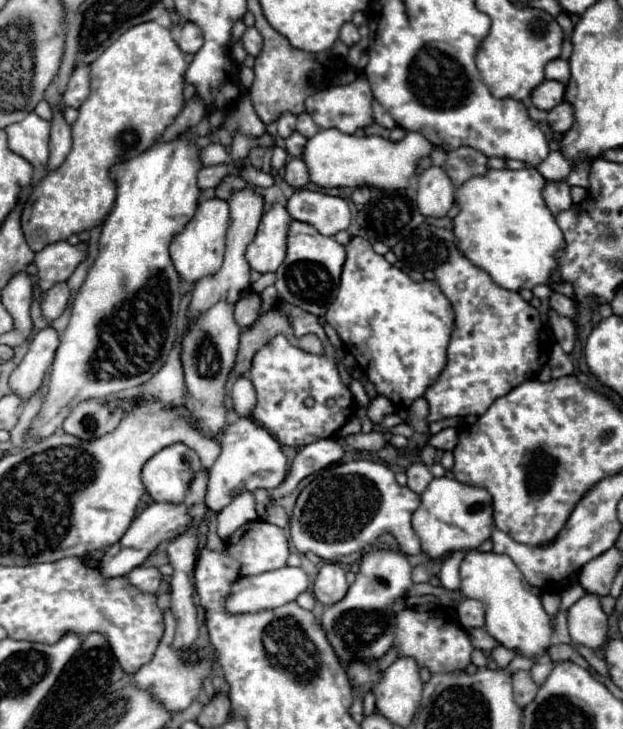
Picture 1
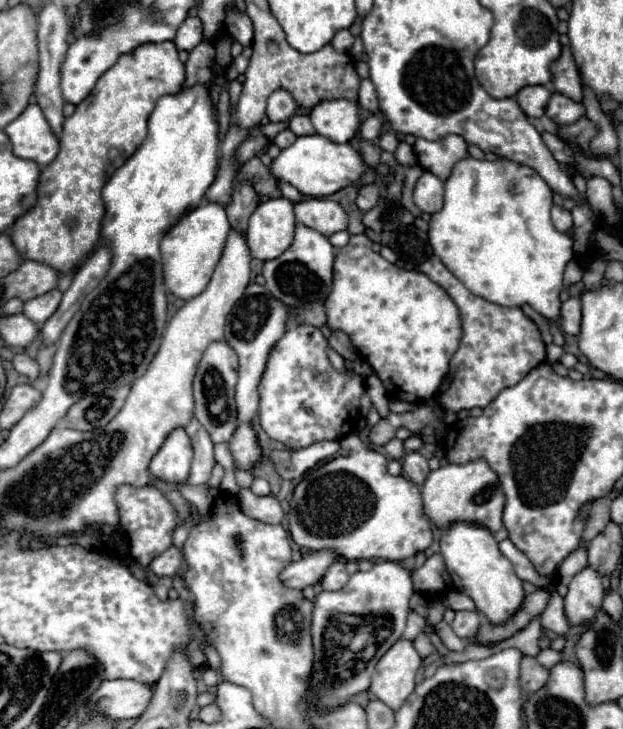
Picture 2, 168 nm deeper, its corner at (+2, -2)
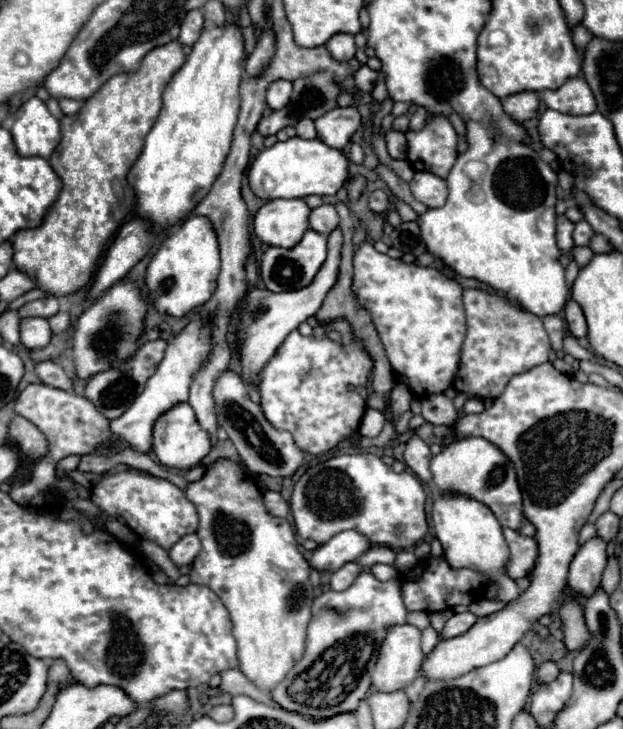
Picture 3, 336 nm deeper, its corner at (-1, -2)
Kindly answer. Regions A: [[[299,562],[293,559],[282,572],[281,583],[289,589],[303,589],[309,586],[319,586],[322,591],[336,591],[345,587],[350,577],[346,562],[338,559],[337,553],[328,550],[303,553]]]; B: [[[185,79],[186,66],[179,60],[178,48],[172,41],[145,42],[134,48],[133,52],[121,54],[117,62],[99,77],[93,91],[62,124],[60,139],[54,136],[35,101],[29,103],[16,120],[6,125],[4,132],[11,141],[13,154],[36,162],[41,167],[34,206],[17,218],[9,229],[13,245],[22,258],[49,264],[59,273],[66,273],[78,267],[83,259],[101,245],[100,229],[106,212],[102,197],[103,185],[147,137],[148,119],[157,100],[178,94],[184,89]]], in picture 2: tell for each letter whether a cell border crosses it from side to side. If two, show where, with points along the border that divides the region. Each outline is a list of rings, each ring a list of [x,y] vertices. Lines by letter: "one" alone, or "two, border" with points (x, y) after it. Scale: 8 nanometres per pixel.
A: two, border (337, 558), (324, 572), (318, 584)
B: two, border (59, 139), (56, 156), (41, 168)

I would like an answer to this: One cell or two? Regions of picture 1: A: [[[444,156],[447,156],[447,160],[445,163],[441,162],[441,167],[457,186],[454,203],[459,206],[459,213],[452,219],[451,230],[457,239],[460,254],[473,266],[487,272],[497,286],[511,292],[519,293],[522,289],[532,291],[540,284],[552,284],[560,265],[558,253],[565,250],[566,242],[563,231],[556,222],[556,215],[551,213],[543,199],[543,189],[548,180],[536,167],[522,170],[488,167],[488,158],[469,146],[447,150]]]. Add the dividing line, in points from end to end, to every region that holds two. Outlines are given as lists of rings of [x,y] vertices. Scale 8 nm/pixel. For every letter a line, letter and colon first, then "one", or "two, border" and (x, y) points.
A: two, border (488, 169), (469, 177), (457, 186)

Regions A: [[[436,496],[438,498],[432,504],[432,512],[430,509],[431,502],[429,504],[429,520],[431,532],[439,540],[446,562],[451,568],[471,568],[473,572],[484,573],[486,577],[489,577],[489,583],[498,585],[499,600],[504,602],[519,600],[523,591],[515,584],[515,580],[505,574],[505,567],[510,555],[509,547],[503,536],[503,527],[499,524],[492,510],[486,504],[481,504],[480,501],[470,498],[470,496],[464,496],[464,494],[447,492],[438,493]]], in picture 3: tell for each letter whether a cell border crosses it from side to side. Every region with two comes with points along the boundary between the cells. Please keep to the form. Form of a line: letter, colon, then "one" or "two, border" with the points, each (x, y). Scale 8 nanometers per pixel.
A: one

